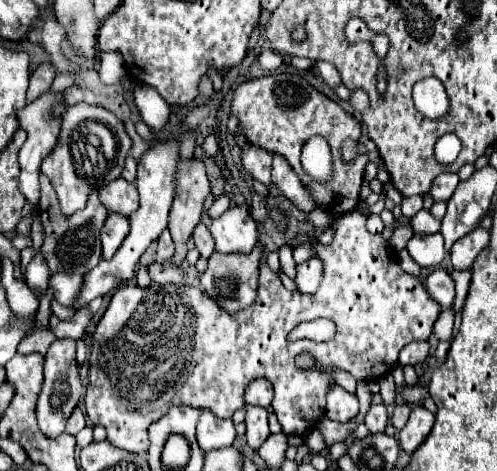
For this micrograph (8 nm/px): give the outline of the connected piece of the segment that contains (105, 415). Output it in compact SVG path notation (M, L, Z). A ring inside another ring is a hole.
M357 212L345 214L341 220L333 222L335 240L329 246L315 246L313 256L323 262L321 284L315 294L291 292L281 286L279 276L261 260L259 266L259 290L257 300L243 308L241 312L229 314L223 310L213 298L205 296L205 292L197 286L177 286L177 284L151 284L149 288L139 288L125 284L121 286L103 318L99 320L89 360L89 384L87 384L87 416L97 426L105 426L107 440L127 452L143 454L149 448L147 428L165 416L171 406L193 406L199 410L209 410L217 418L231 418L235 410L243 408L243 392L247 384L255 378L265 376L273 388L275 398L271 402L273 410L279 418L285 434L305 436L313 430L325 414L325 396L335 380L327 374L327 370L347 370L357 380L379 380L389 374L403 346L415 340L429 340L433 334L433 324L441 312L441 306L429 296L423 282L417 276L411 276L399 268L397 254L383 240L381 234L371 234L365 228L365 218ZM329 318L335 322L335 336L327 342L313 340L289 340L289 332L307 320ZM191 322L195 328L193 342L195 348L191 352ZM299 352L311 352L317 356L321 370L297 370L295 356Z

